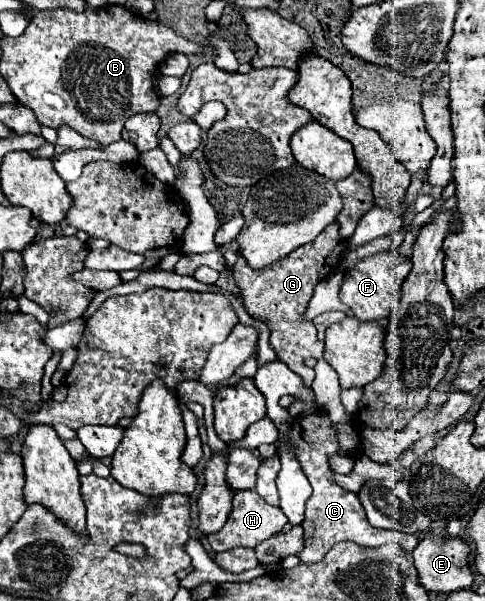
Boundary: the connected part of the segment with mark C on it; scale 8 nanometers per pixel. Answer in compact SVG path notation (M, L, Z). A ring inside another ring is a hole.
M323 411L301 417L291 427L291 431L287 433L287 439L289 439L291 451L295 453L297 461L305 469L307 479L313 487L313 493L307 499L307 505L305 505L305 521L303 521L305 549L301 551L301 563L321 561L321 557L325 557L325 553L339 541L353 541L361 547L379 547L379 545L385 545L389 541L395 541L395 543L403 545L403 549L407 553L411 553L415 549L415 545L417 545L415 535L405 535L405 533L399 533L399 531L371 527L367 517L365 517L365 511L363 511L363 507L357 499L357 495L337 487L331 481L333 471L329 469L327 459L337 453L339 443L337 443L337 437L335 437L335 425L331 423L331 419Z

